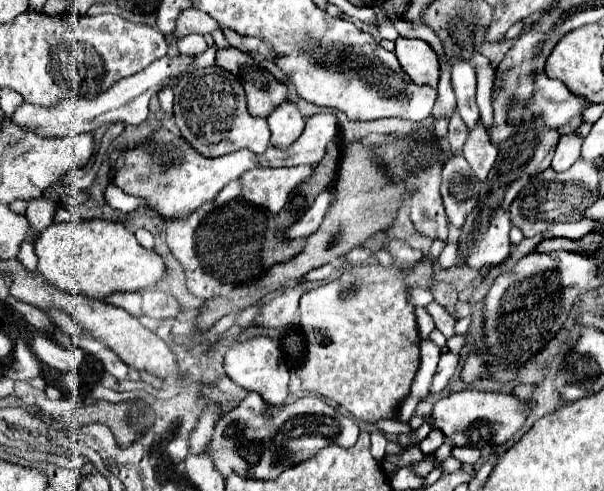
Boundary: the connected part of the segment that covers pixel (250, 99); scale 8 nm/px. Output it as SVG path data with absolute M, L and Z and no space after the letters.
M238 48L218 50L216 64L228 72L234 72L242 80L248 112L252 116L268 118L272 110L288 100L288 86L276 80L248 52L242 52Z

